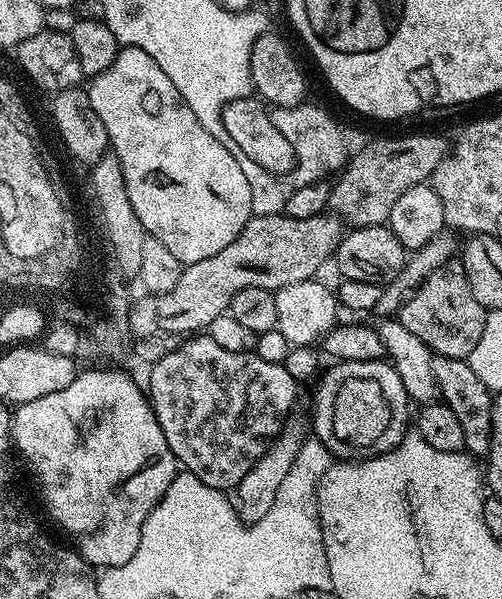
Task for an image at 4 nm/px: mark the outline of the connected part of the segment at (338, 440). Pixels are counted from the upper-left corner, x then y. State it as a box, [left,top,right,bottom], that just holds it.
[312,359,410,461]

